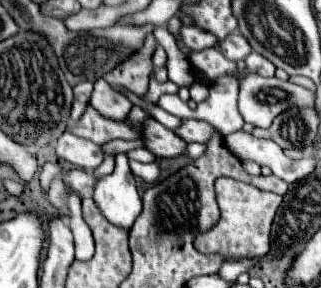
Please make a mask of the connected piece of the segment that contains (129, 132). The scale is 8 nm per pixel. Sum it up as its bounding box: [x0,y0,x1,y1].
[69,107,139,145]

